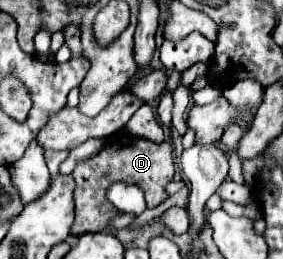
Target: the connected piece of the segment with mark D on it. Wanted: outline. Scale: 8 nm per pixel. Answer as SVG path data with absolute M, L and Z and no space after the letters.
M117 134L97 156L79 162L77 168L73 170L77 188L75 188L75 222L71 226L71 234L83 236L87 232L107 230L109 222L122 213L105 198L105 188L109 188L113 182L121 180L139 186L145 192L147 206L155 208L165 200L165 186L173 180L173 174L175 164L173 148L169 142L153 144L145 138L137 138L131 134Z

